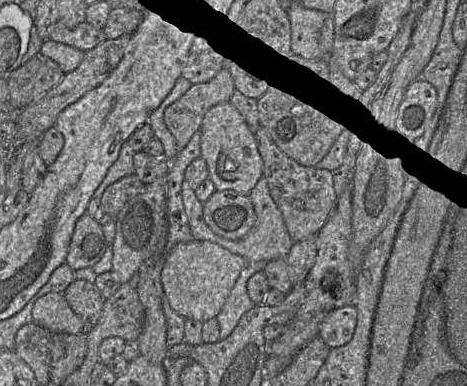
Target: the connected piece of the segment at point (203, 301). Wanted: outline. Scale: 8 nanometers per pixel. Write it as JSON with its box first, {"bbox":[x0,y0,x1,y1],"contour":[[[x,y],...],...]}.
{"bbox":[162,240,248,322],"contour":[[[191,240],[177,244],[162,270],[164,293],[172,309],[185,319],[206,322],[217,318],[241,271],[248,261],[210,241]]]}

